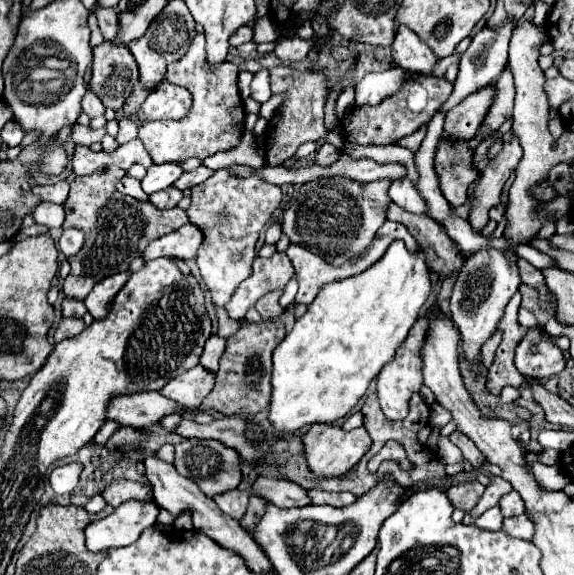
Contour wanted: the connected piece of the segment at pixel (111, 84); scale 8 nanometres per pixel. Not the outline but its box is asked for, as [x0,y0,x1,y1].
[90,41,138,111]

